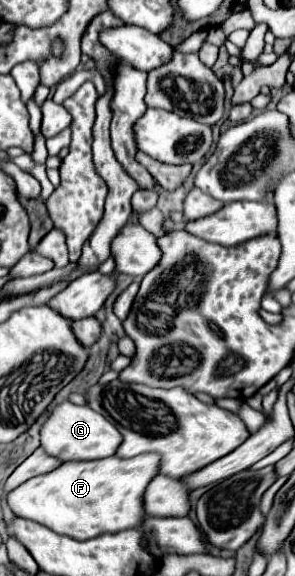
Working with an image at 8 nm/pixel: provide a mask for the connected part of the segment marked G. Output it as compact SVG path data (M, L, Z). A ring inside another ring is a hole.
M62 402L58 404L48 420L42 426L42 448L46 450L46 454L60 458L62 462L68 460L100 460L100 458L108 458L114 456L122 434L116 430L116 426L112 426L108 420L102 418L102 414L96 414L92 408L88 406L76 406L72 402Z

